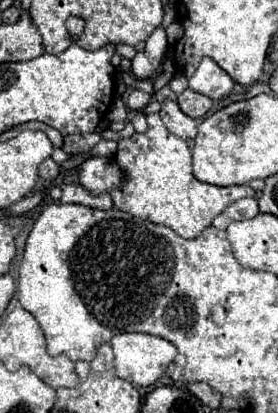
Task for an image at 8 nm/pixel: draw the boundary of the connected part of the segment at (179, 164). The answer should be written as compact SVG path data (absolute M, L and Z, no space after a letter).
M157 113L147 115L147 123L147 133L135 133L119 141L115 163L121 167L125 179L111 191L111 199L117 209L151 223L167 225L183 239L195 239L231 203L255 195L249 185L217 187L197 181L191 171L191 151L187 141L169 133Z

